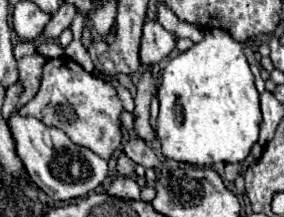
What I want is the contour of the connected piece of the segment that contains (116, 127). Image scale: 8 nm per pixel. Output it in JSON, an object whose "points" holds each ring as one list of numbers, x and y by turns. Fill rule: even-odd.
{"points":[[62,56,46,60,36,96,28,104,24,104,18,110,18,114,32,116,40,122,52,122,50,126,64,130,74,144,90,148,94,154,108,160,112,152,120,148,122,142,122,132,120,132,122,110,124,108,116,96,116,90,110,84,96,78,94,74,88,74,72,58]]}

